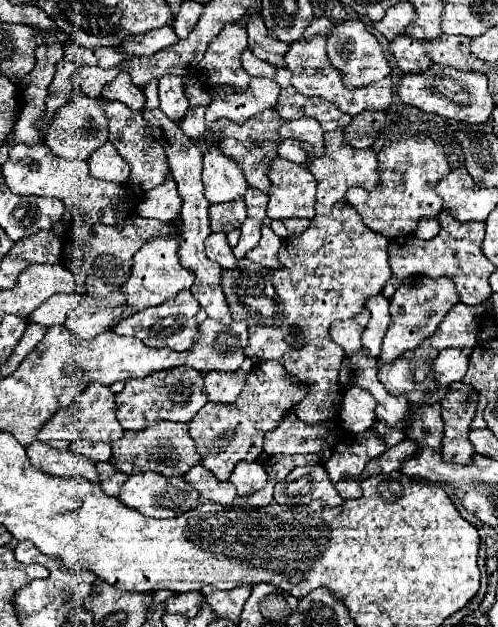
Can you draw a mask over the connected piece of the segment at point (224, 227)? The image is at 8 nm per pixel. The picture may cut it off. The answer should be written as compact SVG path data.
M243 199L221 203L221 205L209 205L209 225L213 233L229 233L233 229L239 229L245 221L245 203Z

